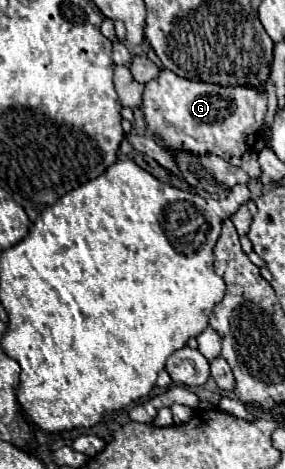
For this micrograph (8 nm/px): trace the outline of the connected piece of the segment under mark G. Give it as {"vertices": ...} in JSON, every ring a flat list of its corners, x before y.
{"vertices":[[163,69,157,79,149,81,141,103,143,119,149,131,173,151,189,151,193,155,219,155,223,159,241,157,251,151,263,129,267,111,267,93,249,87,219,87,201,81,177,77]]}

